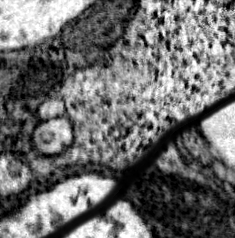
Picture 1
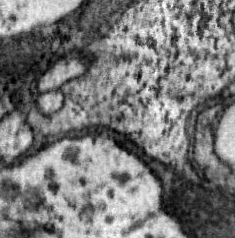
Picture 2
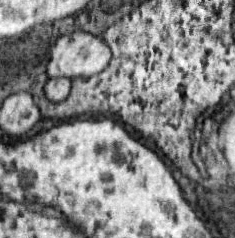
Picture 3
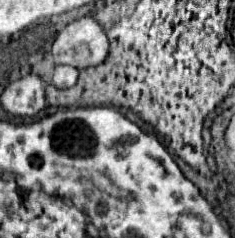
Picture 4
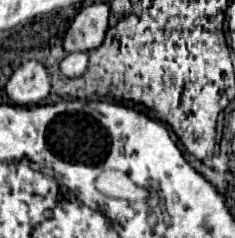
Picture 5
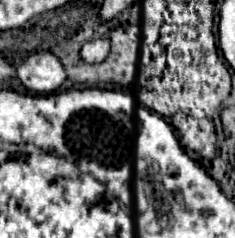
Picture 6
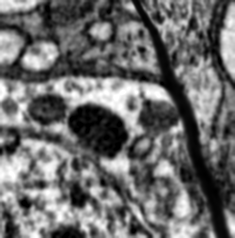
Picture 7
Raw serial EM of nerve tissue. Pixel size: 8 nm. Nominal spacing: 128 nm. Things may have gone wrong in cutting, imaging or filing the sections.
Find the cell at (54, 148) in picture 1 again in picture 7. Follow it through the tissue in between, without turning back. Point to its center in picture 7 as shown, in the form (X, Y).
(100, 32)

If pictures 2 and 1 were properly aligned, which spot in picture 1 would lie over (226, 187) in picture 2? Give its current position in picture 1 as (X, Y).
(221, 182)

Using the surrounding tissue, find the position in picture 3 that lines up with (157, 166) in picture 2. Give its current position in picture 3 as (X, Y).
(157, 166)

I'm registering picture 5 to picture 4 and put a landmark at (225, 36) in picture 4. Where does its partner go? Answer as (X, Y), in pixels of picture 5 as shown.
(225, 36)

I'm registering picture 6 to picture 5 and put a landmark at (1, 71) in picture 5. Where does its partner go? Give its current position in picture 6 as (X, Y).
(12, 71)

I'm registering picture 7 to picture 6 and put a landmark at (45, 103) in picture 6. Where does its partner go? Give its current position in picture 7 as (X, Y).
(41, 98)

